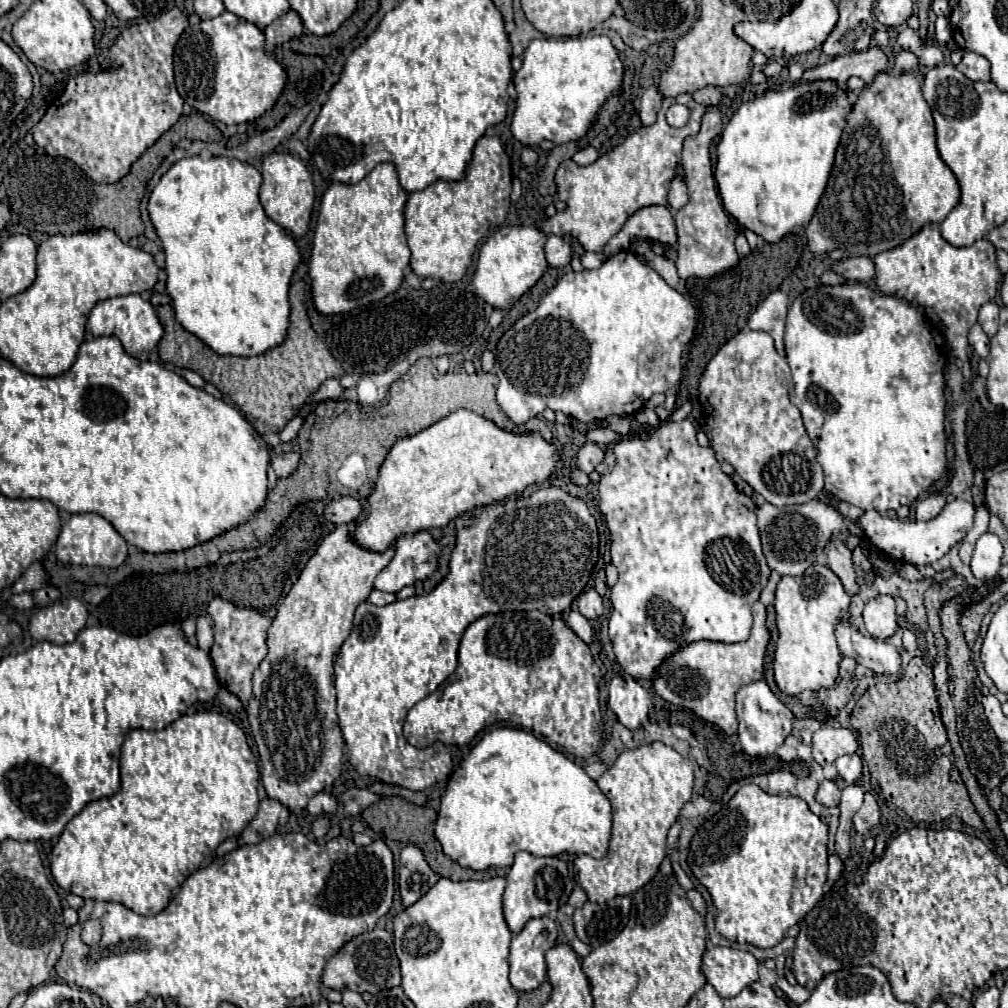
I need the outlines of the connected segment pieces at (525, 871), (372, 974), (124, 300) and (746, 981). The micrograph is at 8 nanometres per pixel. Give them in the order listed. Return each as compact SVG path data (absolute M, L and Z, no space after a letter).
M526 851L516 853L514 863L506 875L504 891L504 917L512 933L522 931L528 919L544 917L558 909L560 895L564 891L564 879L568 879L568 865L558 857L534 857Z
M372 929L354 939L350 939L336 955L332 955L322 973L322 985L336 991L358 991L358 993L378 993L382 989L392 989L400 985L400 965L394 953L392 935L386 929Z
M124 295L98 303L88 317L88 331L92 331L94 337L98 335L118 337L124 345L124 351L132 357L138 357L144 351L152 351L164 333L152 305L144 301L140 295Z
M710 947L702 957L702 973L718 995L732 999L758 979L758 961L748 951Z

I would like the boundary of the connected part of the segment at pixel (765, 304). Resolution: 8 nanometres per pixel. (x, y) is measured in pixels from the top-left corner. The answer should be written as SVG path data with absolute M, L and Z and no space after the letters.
M778 289L772 291L764 301L760 301L748 319L750 329L766 331L774 339L774 347L780 355L784 355L782 335L784 335L786 311L788 311L788 295Z

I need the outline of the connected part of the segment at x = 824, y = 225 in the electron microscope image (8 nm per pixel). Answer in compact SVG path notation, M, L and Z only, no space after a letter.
M882 71L858 95L856 103L846 115L846 127L836 149L836 161L826 191L806 229L808 249L812 253L828 253L832 249L842 249L848 255L872 257L876 253L900 245L904 239L914 235L924 223L940 223L958 205L958 199L960 187L954 173L938 155L932 111L926 99L922 97L918 79L910 71L902 75L890 75Z

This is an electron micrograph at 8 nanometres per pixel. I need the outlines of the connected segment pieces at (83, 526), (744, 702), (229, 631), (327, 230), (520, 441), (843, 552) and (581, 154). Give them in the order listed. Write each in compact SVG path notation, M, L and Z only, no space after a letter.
M82 513L72 515L62 523L62 531L54 545L54 553L58 561L66 565L100 565L100 567L118 567L124 563L128 555L126 541L118 535L110 521L106 521L98 513Z
M764 679L748 683L736 691L736 715L738 715L738 741L742 751L750 757L772 757L776 749L792 731L792 711L770 691Z
M212 599L206 611L214 619L214 645L210 657L216 677L224 689L234 693L242 703L248 703L252 697L252 671L266 657L266 631L270 627L270 617L264 617L254 609L238 609L224 599Z
M380 163L356 185L334 183L326 189L320 201L308 275L312 281L312 303L322 315L340 315L356 307L380 301L394 293L402 283L402 271L410 261L410 249L404 235L404 205L408 193L400 187L392 163Z
M458 409L448 417L440 419L438 423L422 429L416 435L402 437L394 443L388 457L384 459L376 485L362 507L360 521L354 525L352 541L358 543L362 549L382 553L386 551L394 539L402 533L416 533L422 529L446 527L452 519L460 517L466 511L474 511L476 507L492 505L504 501L512 495L520 495L528 485L544 483L550 473L554 471L558 459L558 445L546 443L538 433L530 435L512 435L498 429L492 421L466 411Z
M832 537L828 541L828 553L826 555L828 555L828 567L840 577L840 581L846 587L848 595L854 595L860 589L860 585L856 583L852 553L846 549L844 541L840 541L838 537Z
M584 147L584 149L580 149L572 159L574 159L576 165L586 167L586 165L592 165L592 163L598 159L598 151L596 151L594 147Z

